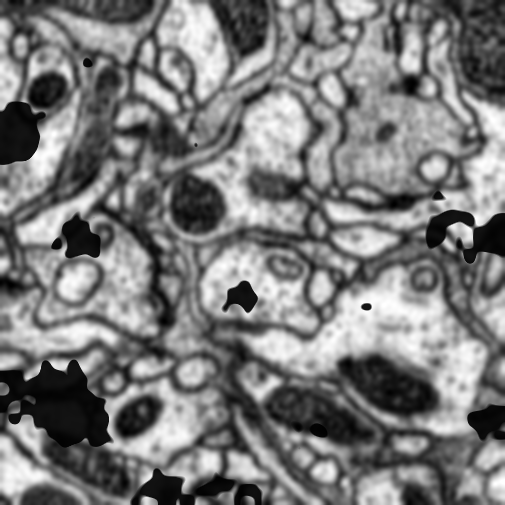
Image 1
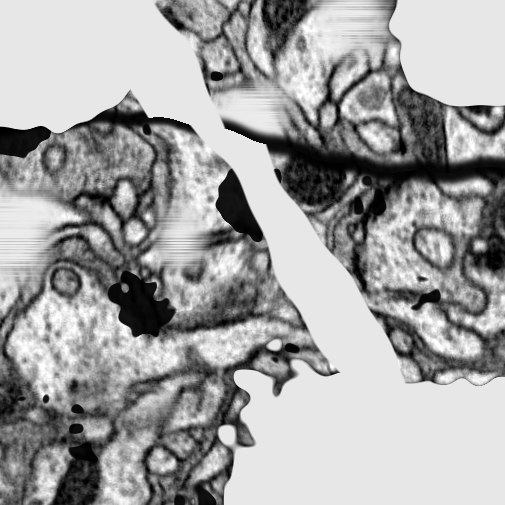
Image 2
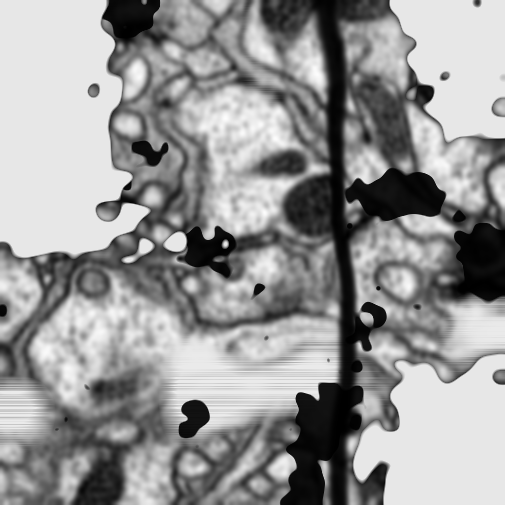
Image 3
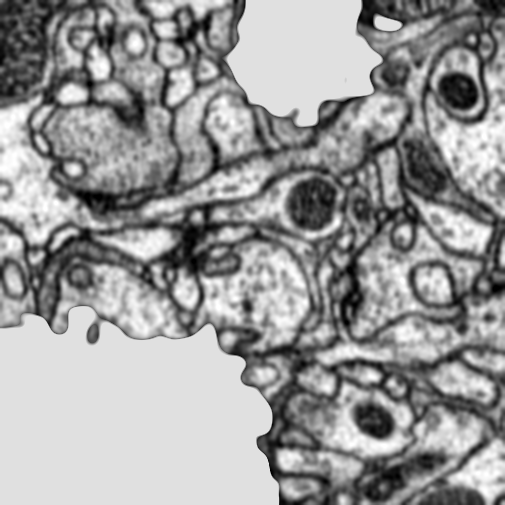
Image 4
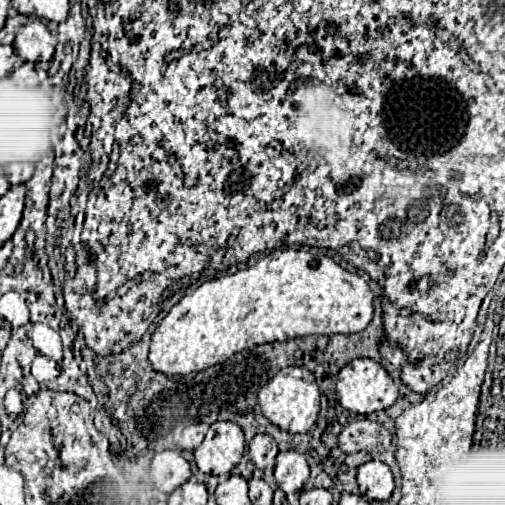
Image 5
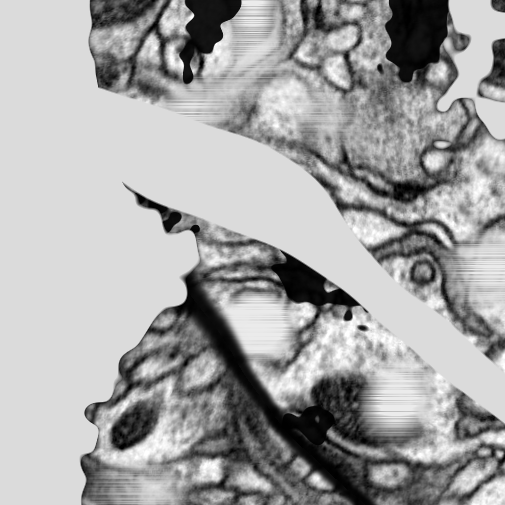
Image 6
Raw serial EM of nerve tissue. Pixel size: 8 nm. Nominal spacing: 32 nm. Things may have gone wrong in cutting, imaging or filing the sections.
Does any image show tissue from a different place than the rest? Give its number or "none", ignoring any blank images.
5

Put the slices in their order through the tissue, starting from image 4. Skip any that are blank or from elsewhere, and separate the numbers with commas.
4, 6, 1, 3, 2

